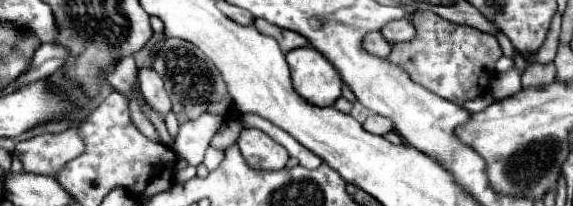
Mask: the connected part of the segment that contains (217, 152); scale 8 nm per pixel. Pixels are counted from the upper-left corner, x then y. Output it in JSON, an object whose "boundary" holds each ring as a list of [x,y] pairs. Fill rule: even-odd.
{"boundary":[[[208,147],[208,151],[206,151],[206,157],[204,157],[204,165],[208,167],[208,171],[212,171],[214,167],[218,167],[220,165],[220,161],[224,159],[224,151],[222,149],[216,149],[216,147]]]}

